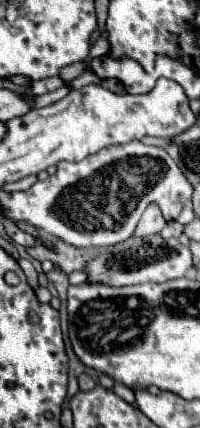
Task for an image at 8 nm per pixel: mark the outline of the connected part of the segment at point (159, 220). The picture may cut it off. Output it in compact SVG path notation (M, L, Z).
M148 205L148 209L142 213L142 219L136 227L136 235L138 237L144 237L144 235L156 235L164 229L166 225L166 219L162 215L162 211L158 209L158 205Z

